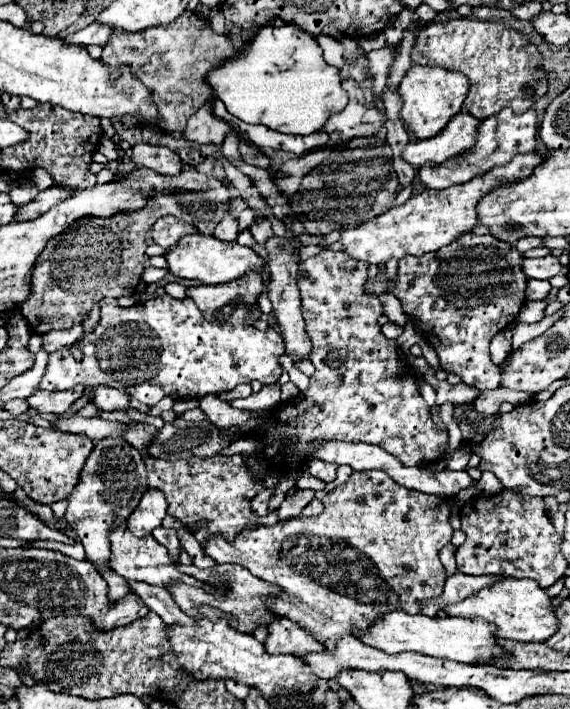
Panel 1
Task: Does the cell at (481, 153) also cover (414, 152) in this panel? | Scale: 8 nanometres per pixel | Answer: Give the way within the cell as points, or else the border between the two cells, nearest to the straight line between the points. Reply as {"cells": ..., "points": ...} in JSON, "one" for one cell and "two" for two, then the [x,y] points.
{"cells":"two","points":[[417,169],[426,164],[440,165],[453,157],[458,157],[471,150],[476,145],[476,134],[482,120]]}

